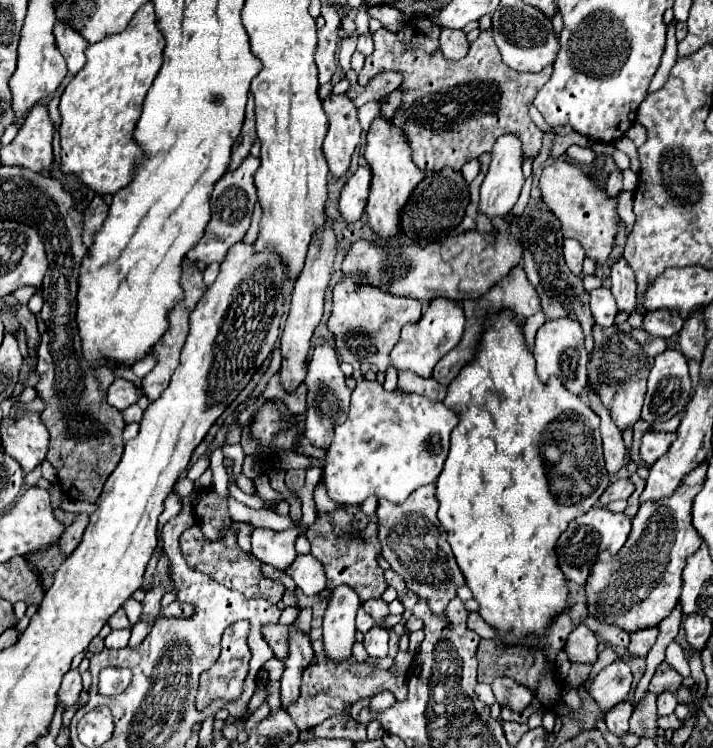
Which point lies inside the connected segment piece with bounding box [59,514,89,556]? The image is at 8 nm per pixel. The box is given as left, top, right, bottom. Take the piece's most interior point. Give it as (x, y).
(70, 540)

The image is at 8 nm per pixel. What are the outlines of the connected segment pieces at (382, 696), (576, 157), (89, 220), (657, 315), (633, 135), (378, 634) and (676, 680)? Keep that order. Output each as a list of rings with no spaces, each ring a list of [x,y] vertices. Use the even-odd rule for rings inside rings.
[[[383,691],[374,696],[372,708],[375,711],[381,711],[389,708],[394,704],[394,695],[390,691]]]
[[[571,145],[566,154],[575,162],[590,164],[595,159],[595,153],[588,147],[581,147],[578,145]]]
[[[97,194],[97,196],[93,196],[93,200],[89,202],[89,208],[87,208],[87,212],[85,212],[85,234],[83,234],[83,242],[87,244],[87,248],[89,248],[89,244],[93,244],[93,236],[101,230],[101,224],[105,222],[105,218],[109,216],[109,206],[103,202],[103,198]]]
[[[647,310],[643,318],[643,330],[659,338],[671,338],[681,330],[681,326],[681,318],[669,310]]]
[[[635,122],[633,128],[629,128],[627,138],[631,138],[637,148],[641,148],[641,144],[645,144],[645,140],[647,140],[647,130],[645,130],[645,126],[641,126],[641,124]]]
[[[373,626],[365,634],[365,640],[363,640],[367,654],[375,656],[375,658],[387,656],[387,642],[389,642],[389,632],[385,628],[377,628],[377,626]]]
[[[661,662],[651,678],[651,684],[649,684],[649,690],[655,692],[655,694],[661,694],[665,690],[669,692],[677,692],[677,688],[681,686],[683,678],[667,664],[667,662]]]

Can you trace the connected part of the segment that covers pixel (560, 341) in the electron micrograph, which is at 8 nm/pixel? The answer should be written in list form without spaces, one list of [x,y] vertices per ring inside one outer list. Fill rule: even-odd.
[[[571,318],[547,320],[537,330],[537,338],[535,338],[535,360],[537,360],[539,380],[545,382],[549,376],[557,376],[569,392],[581,394],[581,390],[587,384],[587,360],[589,360],[583,342],[585,342],[583,330],[577,320]]]

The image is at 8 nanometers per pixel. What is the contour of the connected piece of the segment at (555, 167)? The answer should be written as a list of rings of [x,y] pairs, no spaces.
[[[553,160],[549,166],[543,168],[539,188],[545,204],[559,218],[563,236],[579,240],[579,244],[585,248],[585,254],[597,264],[607,262],[619,222],[617,198],[605,196],[605,192],[599,190],[597,184],[581,168],[565,160]]]

